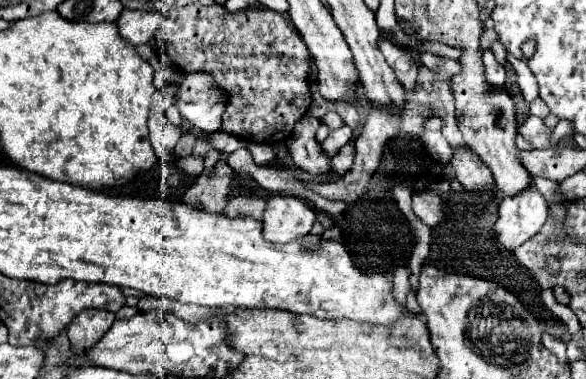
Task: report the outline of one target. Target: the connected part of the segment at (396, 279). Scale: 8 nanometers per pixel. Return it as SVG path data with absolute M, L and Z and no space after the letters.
M397 265L393 269L393 283L395 283L395 299L399 299L399 303L405 303L405 297L409 293L409 269Z

